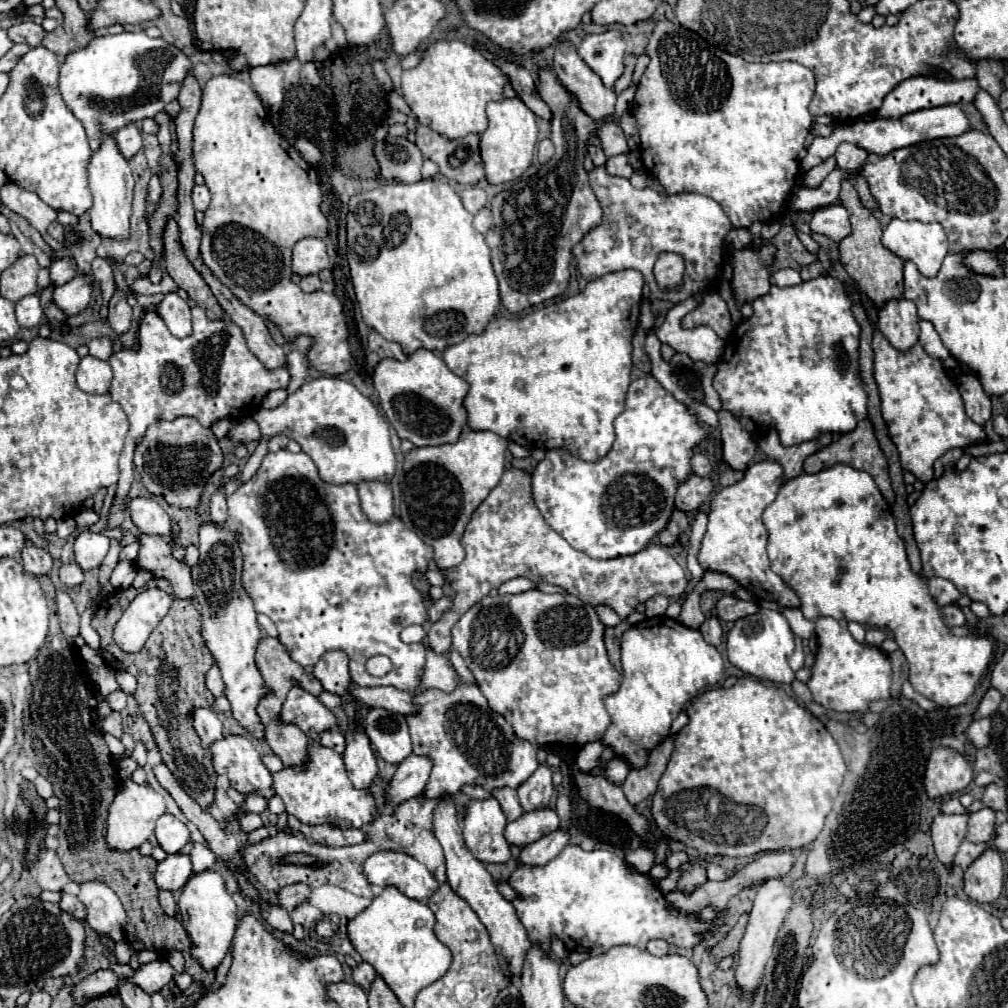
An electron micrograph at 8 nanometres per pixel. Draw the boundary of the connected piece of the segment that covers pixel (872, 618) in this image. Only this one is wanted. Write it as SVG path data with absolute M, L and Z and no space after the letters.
M845 464L823 468L817 474L799 474L779 488L775 502L763 512L767 528L767 552L771 570L799 596L801 612L807 620L831 616L835 620L859 622L877 628L887 628L895 634L895 642L903 650L909 664L909 682L921 696L939 706L961 706L975 692L981 676L987 672L993 642L981 636L951 636L949 626L943 622L941 608L931 602L927 584L909 566L905 544L897 534L891 508L879 492L875 480Z

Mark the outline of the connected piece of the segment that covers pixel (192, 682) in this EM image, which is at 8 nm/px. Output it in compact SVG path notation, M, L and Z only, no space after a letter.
M131 586L103 598L91 620L91 626L101 636L101 654L105 658L105 664L113 670L127 670L137 678L137 692L133 696L143 718L151 726L153 738L163 756L163 764L171 770L177 782L199 802L199 806L207 808L213 802L217 774L213 770L209 750L201 746L199 736L193 730L191 712L195 708L209 708L215 700L213 694L205 688L205 672L215 664L215 660L211 658L211 652L207 650L199 630L199 610L189 598L181 600L173 596L173 604L167 616L155 626L145 646L137 654L127 654L113 642L113 626L137 594L139 590Z

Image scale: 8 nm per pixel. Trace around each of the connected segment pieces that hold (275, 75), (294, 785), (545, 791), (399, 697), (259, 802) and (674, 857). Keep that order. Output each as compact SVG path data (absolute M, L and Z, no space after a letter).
M279 64L251 68L249 76L253 80L255 92L261 96L265 104L273 106L283 102L283 74L279 70Z
M321 744L309 746L311 762L303 768L283 768L273 774L273 790L283 798L287 814L297 816L303 824L333 824L339 828L361 828L373 820L375 800L371 790L355 790L347 778L343 758Z
M539 766L535 774L531 774L519 788L519 802L523 812L531 812L543 806L549 806L549 798L553 794L553 784L551 784L551 770L547 766Z
M355 682L350 684L351 696L361 700L365 706L375 706L375 708L385 708L391 712L399 714L413 714L415 706L411 702L411 694L403 692L395 686L375 686L375 688L365 688Z
M249 794L245 798L245 806L239 808L239 812L255 812L255 814L261 814L265 808L267 808L267 802L263 798L259 798L257 794Z
M673 850L669 856L667 856L667 866L673 870L673 868L679 868L681 864L688 861L688 855L685 850Z

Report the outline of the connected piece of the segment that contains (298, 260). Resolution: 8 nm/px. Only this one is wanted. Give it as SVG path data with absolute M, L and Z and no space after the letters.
M303 238L293 248L293 272L299 276L319 274L329 266L325 238Z

